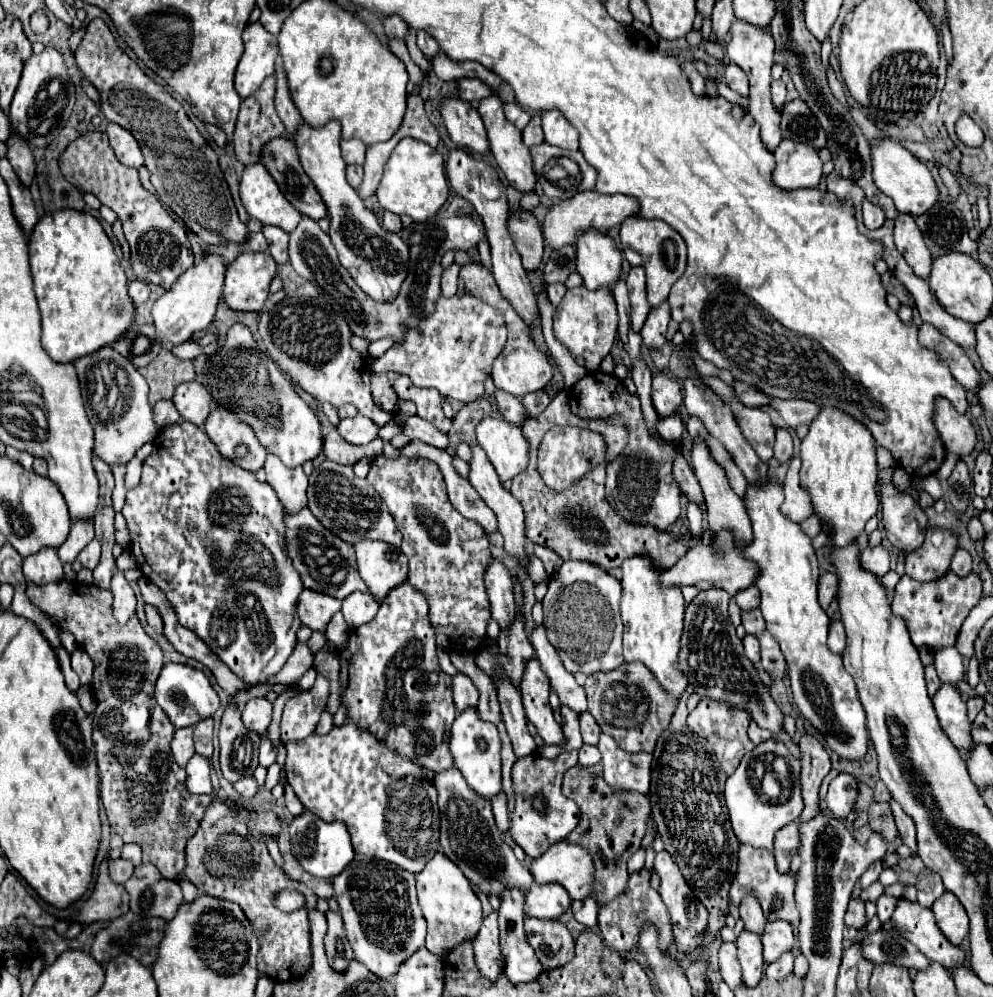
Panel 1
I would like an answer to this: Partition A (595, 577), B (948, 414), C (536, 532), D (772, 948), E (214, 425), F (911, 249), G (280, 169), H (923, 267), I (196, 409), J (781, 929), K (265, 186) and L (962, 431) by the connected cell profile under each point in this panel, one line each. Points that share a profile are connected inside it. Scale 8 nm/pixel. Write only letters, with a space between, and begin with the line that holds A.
A
B L
C
D J
E
F H
G
I
K

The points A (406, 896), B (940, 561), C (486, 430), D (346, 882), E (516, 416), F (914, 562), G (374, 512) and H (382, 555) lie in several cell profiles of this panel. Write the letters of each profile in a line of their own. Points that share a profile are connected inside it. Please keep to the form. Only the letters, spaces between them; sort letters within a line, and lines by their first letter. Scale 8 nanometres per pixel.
A D
B F
C
E
G
H

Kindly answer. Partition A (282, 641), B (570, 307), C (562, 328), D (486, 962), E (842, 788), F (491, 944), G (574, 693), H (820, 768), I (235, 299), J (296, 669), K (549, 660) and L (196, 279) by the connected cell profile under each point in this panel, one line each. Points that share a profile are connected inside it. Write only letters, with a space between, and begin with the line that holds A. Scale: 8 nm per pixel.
A
B C
D F
E
G K
H
I
J
L

